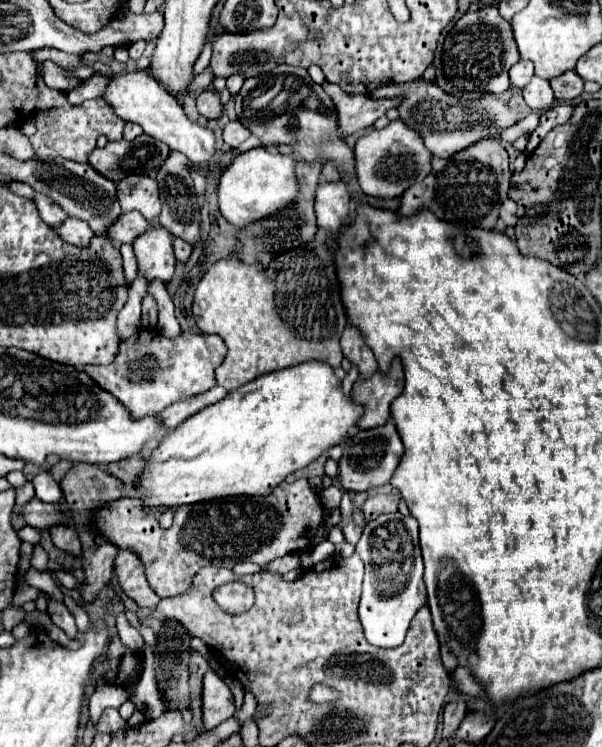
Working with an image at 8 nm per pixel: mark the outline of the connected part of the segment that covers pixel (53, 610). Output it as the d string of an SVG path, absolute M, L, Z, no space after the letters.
M46 594L46 600L48 600L48 614L50 614L52 622L54 622L58 628L62 628L70 640L74 640L74 638L76 638L76 632L78 632L76 622L74 622L74 616L68 612L68 608L66 608L62 602L54 600L52 596Z

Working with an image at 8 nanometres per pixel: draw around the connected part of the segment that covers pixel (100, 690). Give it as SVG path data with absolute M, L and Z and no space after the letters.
M114 684L98 686L90 696L92 722L96 722L106 708L120 708L126 700L128 700L128 692L122 686L114 686Z

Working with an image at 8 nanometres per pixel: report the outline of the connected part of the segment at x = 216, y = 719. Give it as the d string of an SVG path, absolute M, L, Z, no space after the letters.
M206 672L204 676L204 692L202 692L202 718L204 728L212 730L224 720L232 718L236 712L234 698L224 680L214 672Z

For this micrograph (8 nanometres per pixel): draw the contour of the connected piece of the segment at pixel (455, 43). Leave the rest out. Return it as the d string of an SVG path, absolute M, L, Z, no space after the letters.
M488 6L478 12L464 14L444 40L442 66L436 72L436 84L452 96L464 94L496 94L500 96L510 88L508 70L520 60L512 26L498 12L498 6Z

